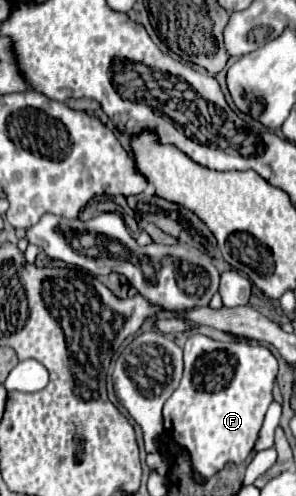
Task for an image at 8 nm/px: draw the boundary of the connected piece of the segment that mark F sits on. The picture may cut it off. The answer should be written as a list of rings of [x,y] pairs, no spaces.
[[[191,334],[183,346],[183,362],[185,362],[185,370],[183,370],[183,378],[181,378],[181,384],[179,388],[171,394],[171,398],[165,402],[163,406],[163,426],[165,426],[165,432],[171,436],[173,442],[177,442],[183,450],[187,450],[189,458],[191,458],[191,466],[195,472],[199,472],[203,478],[211,478],[213,474],[217,474],[219,470],[225,468],[227,462],[233,462],[233,464],[241,464],[253,450],[255,446],[255,440],[259,436],[259,430],[261,430],[261,424],[263,424],[263,418],[265,418],[265,412],[269,408],[269,404],[273,402],[273,384],[275,384],[275,376],[277,376],[277,358],[275,354],[259,344],[259,342],[217,342],[213,338],[207,338],[203,334]]]

